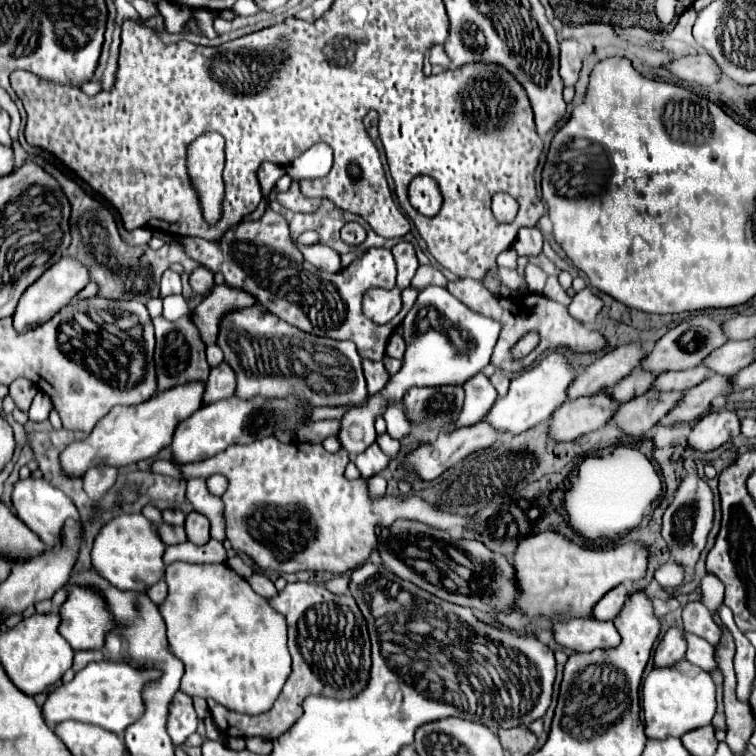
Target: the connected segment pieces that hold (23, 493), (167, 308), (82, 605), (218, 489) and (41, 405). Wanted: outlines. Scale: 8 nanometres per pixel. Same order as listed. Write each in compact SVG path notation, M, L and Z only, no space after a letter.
M26 478L26 480L18 480L12 488L12 504L14 510L18 514L18 518L34 532L38 534L38 538L46 544L46 546L54 546L58 544L58 538L62 534L64 522L68 518L80 518L78 510L74 508L72 500L58 488L54 488L50 482L46 480L36 480L36 478Z
M182 294L164 298L164 318L166 320L178 320L180 316L186 316L186 314L188 314L188 304Z
M76 586L70 590L68 600L60 608L60 616L62 616L60 634L68 640L68 644L74 650L102 650L108 632L116 628L114 616L110 614L106 600L96 588L88 588L88 586Z
M210 476L210 480L206 480L208 492L214 496L222 496L222 492L226 492L226 478L224 476Z
M38 392L38 394L34 396L34 402L32 402L30 410L28 410L28 418L30 418L30 420L34 420L34 422L48 420L48 416L50 416L52 408L54 408L54 404L52 404L50 396L48 396L48 394L44 394L44 392Z

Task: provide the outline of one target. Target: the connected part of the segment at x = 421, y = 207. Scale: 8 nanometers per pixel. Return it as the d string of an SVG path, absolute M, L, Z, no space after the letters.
M416 176L408 186L408 200L418 212L427 217L436 216L442 206L442 194L430 176Z

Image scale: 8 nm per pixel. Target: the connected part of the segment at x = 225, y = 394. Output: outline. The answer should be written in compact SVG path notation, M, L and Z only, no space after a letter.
M222 362L216 368L210 370L210 378L208 378L208 388L206 388L206 396L204 402L216 402L216 400L224 400L234 396L236 392L236 374L230 368L230 364Z

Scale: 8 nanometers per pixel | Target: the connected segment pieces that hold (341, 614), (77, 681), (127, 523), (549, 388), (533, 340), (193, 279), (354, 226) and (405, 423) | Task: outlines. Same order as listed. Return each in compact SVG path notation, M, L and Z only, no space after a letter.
M294 582L288 584L268 604L286 618L288 624L288 650L292 654L292 672L274 702L272 710L258 716L238 714L222 704L208 700L208 708L218 722L218 728L226 736L250 738L260 736L266 740L276 740L300 718L302 702L306 696L324 694L330 698L350 698L362 692L370 676L370 640L364 616L360 614L352 596L336 596L328 592L322 584Z
M102 660L88 664L82 672L74 676L72 682L58 686L46 698L42 710L46 722L62 722L62 720L78 720L86 724L96 724L114 732L116 736L124 736L124 730L138 722L144 714L144 698L142 692L146 684L152 684L162 676L160 670L140 670L126 660Z
M120 514L100 528L92 548L92 568L112 586L144 594L162 578L164 550L166 546L158 538L156 526L150 524L142 514Z
M560 350L550 352L540 360L538 366L520 372L518 378L512 380L510 390L504 398L498 398L486 420L504 434L520 434L540 422L546 422L552 418L554 410L560 408L568 400L568 388L574 382L574 372L578 370L578 362Z
M530 332L530 334L526 334L526 336L514 346L512 352L514 352L516 358L522 358L522 356L526 356L536 344L538 344L538 334L536 334L536 332Z
M200 266L196 268L192 274L190 274L190 284L192 288L198 292L198 294L204 294L212 288L212 272L206 268L206 266Z
M347 222L340 231L341 239L353 246L357 246L364 242L367 237L367 232L361 224L357 222Z
M388 408L384 414L384 420L388 424L388 432L392 438L404 438L412 430L412 422L406 418L406 414L400 408Z

